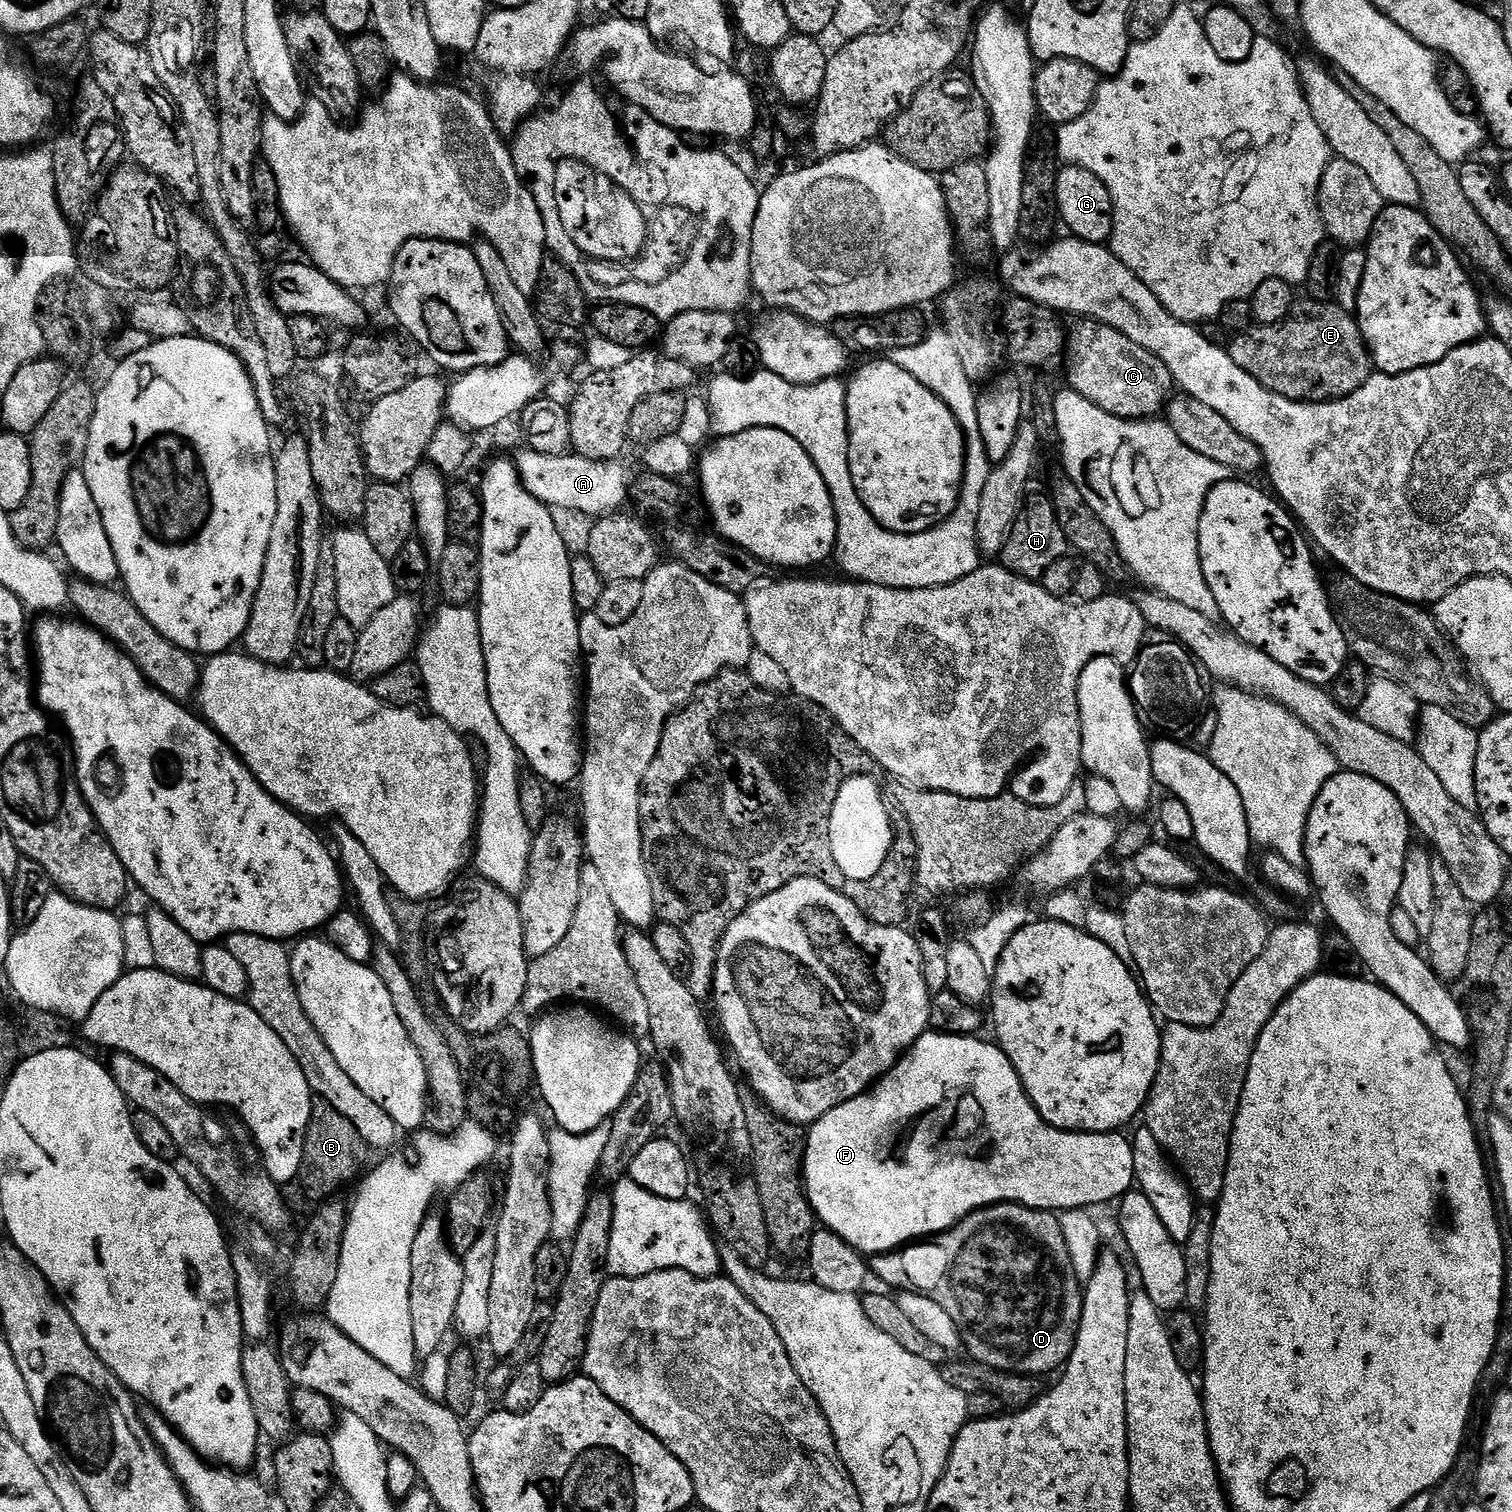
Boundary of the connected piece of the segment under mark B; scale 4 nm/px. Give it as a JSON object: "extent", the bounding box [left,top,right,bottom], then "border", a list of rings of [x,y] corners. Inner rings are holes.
{"extent":[298,1102,370,1202],"border":[[[323,1102],[313,1103],[310,1122],[304,1135],[304,1153],[298,1184],[301,1184],[316,1199],[316,1202],[327,1201],[335,1197],[332,1195],[339,1188],[346,1187],[352,1179],[355,1181],[365,1171],[364,1159],[368,1155],[370,1155],[369,1146],[362,1138],[362,1134],[354,1130],[350,1118],[338,1114],[334,1106]]]}

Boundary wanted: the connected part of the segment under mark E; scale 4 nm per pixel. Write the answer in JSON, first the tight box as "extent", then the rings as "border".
{"extent":[1227,299,1374,382],"border":[[[1297,299],[1292,305],[1292,313],[1280,324],[1261,324],[1253,326],[1247,332],[1231,337],[1232,344],[1227,345],[1230,358],[1250,374],[1257,382],[1263,380],[1361,380],[1367,382],[1373,375],[1374,365],[1368,354],[1368,343],[1360,329],[1360,321],[1351,312],[1341,308],[1335,302]]]}

